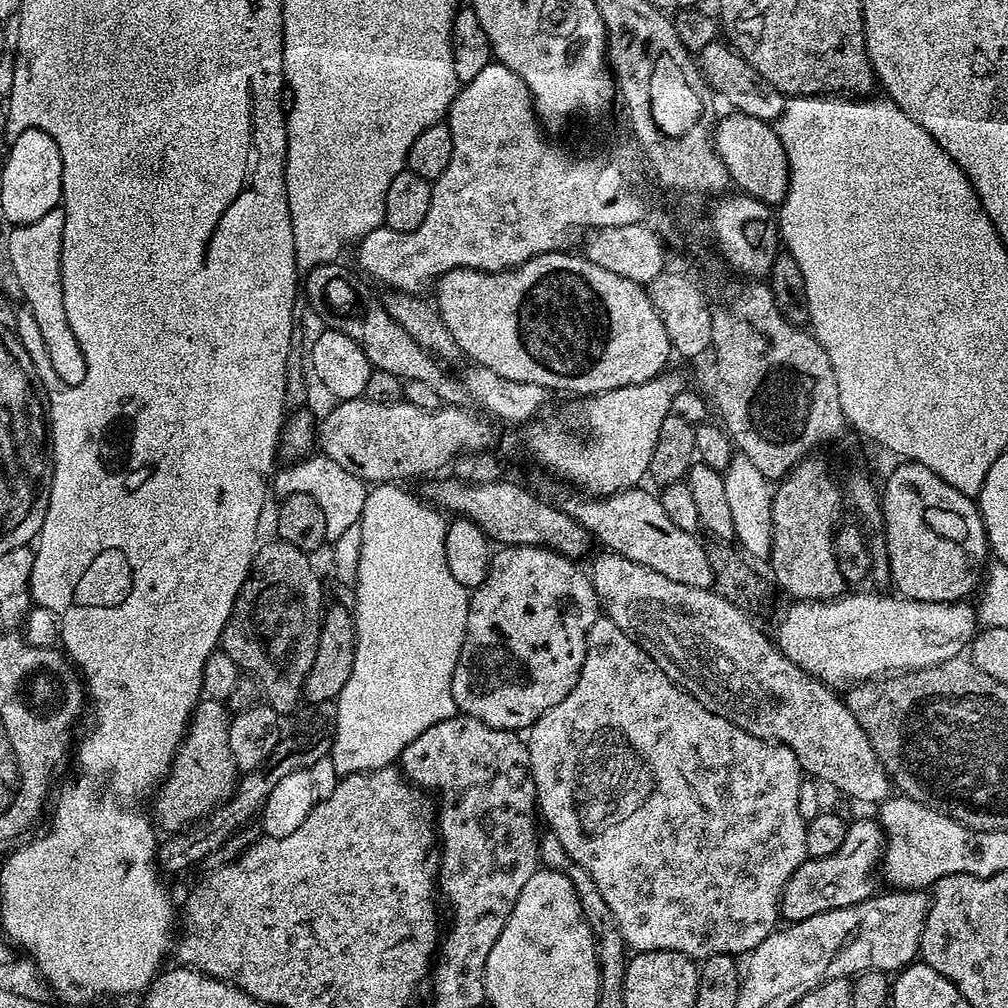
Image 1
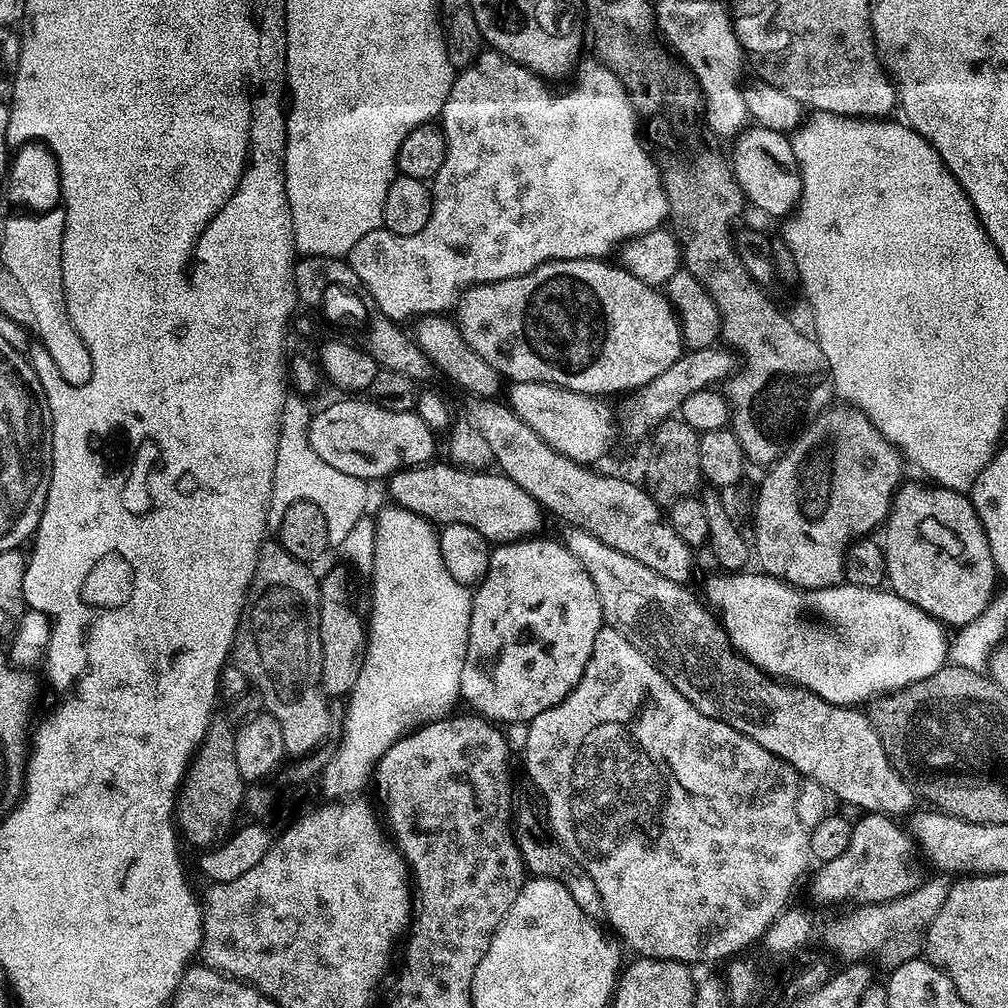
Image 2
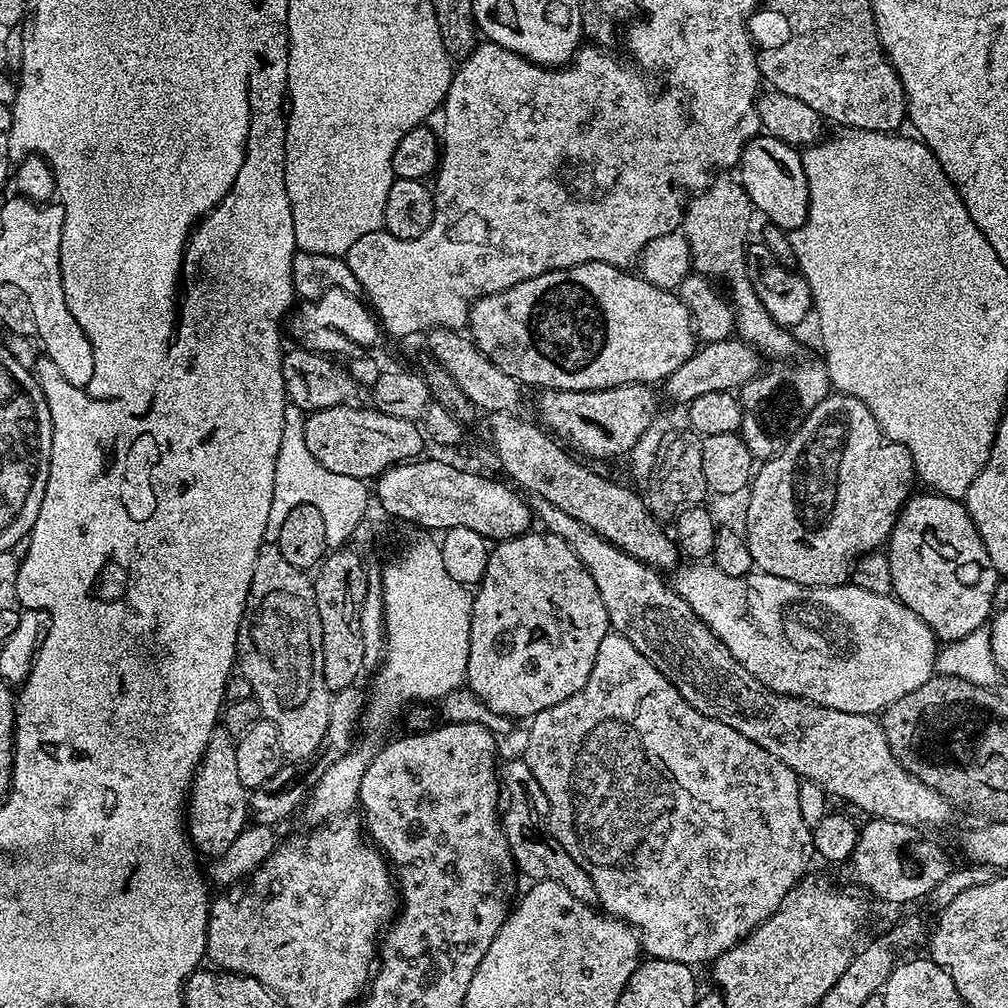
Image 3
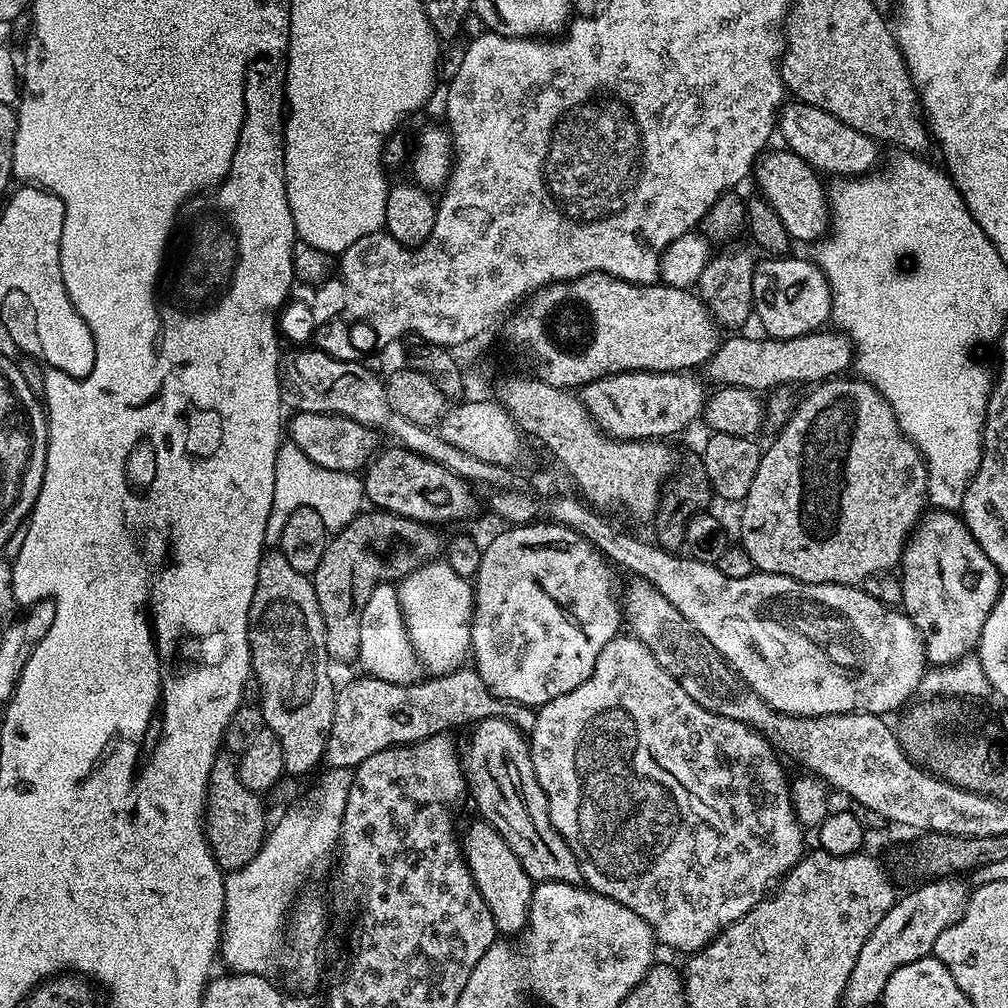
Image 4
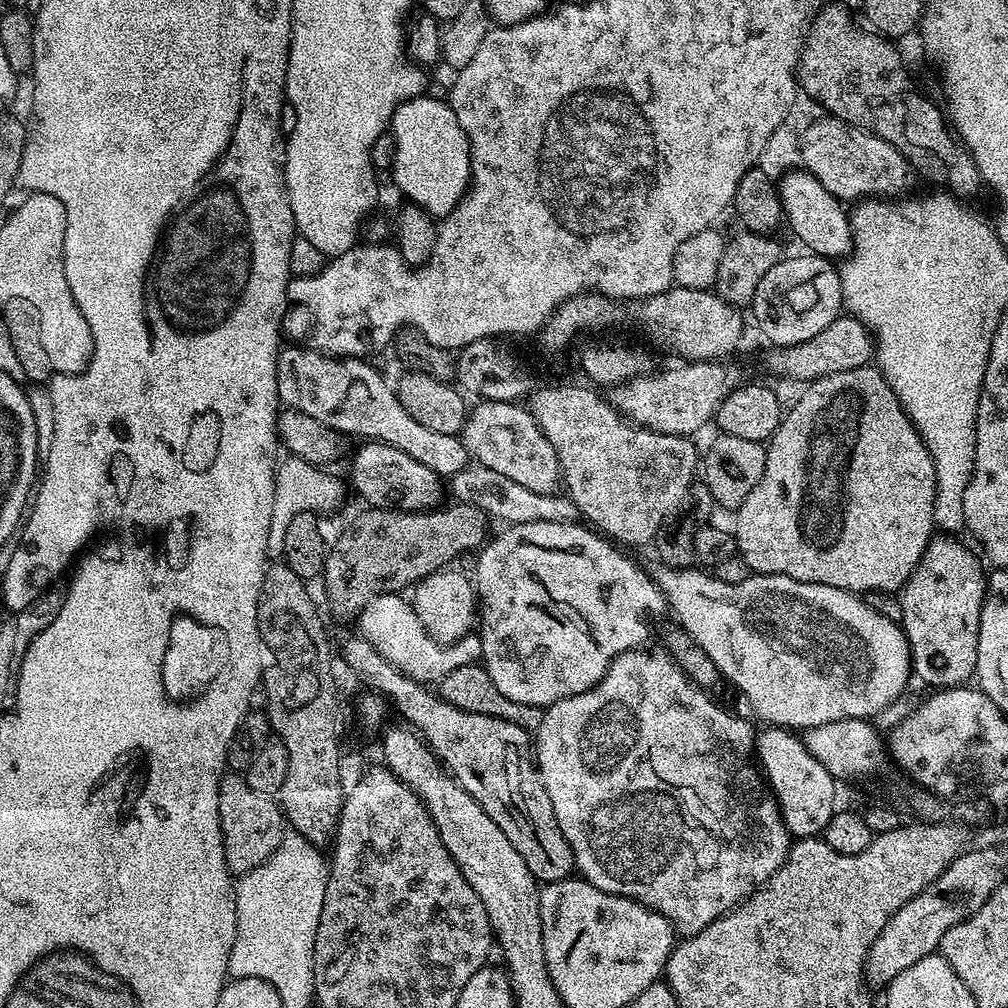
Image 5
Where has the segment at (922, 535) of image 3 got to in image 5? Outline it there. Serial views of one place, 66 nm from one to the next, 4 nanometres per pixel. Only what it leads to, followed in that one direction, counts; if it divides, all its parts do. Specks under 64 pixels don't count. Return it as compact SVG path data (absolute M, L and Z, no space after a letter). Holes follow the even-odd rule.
M940 534L929 542L922 554L914 574L904 585L898 599L902 608L902 627L908 635L908 648L912 651L912 670L915 679L933 684L933 689L959 688L967 685L976 674L978 658L978 630L984 605L984 594L988 591L986 571L980 560L955 535Z

